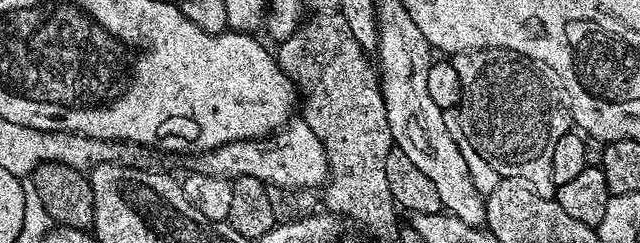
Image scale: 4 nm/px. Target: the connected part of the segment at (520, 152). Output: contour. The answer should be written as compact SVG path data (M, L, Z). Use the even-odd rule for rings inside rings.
M503 47L465 51L453 56L452 62L456 73L460 73L462 86L462 101L456 116L472 149L501 178L519 179L540 197L555 198L553 153L556 143L572 131L570 108L560 98L555 80L547 77L543 68L527 55Z

